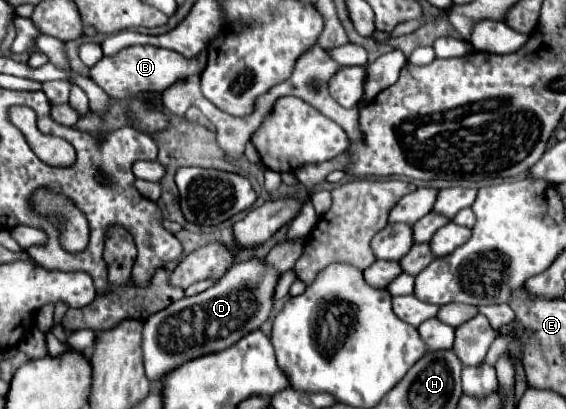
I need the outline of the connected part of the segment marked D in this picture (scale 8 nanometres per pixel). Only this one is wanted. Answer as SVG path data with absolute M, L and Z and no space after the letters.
M251 257L235 263L207 291L193 297L183 297L167 309L151 315L147 323L143 323L143 357L149 381L161 379L165 371L175 369L185 361L223 351L251 331L259 329L273 311L273 297L279 277L281 275L275 269L269 269L265 261Z

